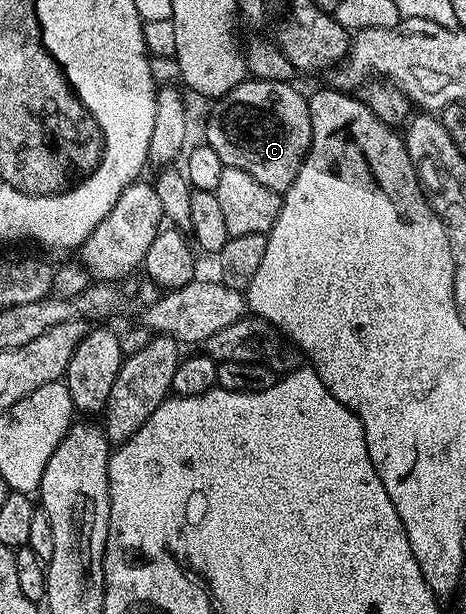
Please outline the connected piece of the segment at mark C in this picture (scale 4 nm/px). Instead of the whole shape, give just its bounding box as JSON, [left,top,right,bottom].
[205,77,311,193]

